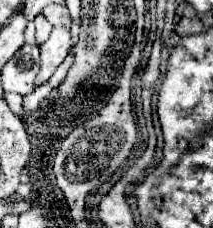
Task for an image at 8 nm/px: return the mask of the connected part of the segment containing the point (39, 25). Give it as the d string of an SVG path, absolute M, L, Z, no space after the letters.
M37 16L33 22L35 22L35 28L37 28L35 30L35 42L37 42L37 46L41 46L49 38L49 32L51 32L53 26L43 16Z

